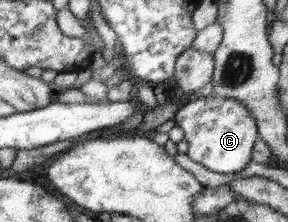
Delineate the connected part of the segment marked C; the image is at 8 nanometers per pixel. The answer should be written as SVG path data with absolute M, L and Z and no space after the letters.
M209 96L208 98L199 97L187 102L176 113L174 120L176 125L185 132L185 138L189 144L187 157L191 160L200 163L207 169L215 173L221 174L236 174L248 168L253 154L253 147L258 138L257 122L251 111L243 106L241 102L231 100L231 98L221 98L219 96Z

